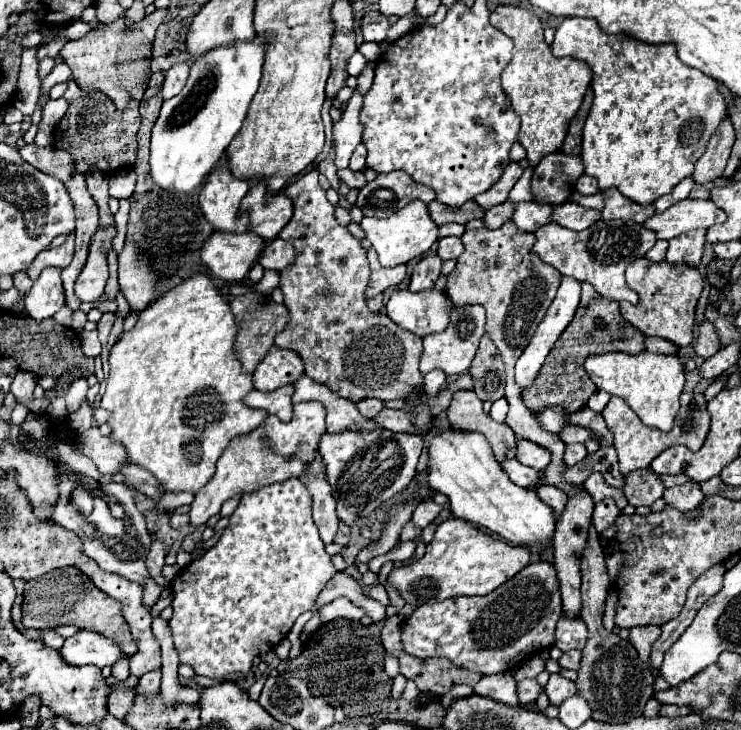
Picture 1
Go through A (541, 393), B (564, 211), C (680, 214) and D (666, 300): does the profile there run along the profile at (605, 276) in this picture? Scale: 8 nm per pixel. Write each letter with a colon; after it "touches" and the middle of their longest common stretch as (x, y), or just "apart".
A: touches (599, 293)
B: touches (572, 228)
C: touches (650, 229)
D: touches (629, 301)

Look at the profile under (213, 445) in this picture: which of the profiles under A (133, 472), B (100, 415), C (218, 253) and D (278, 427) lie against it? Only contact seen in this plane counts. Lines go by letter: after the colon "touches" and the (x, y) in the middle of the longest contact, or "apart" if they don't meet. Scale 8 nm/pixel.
A: touches (149, 473)
B: touches (99, 402)
C: touches (209, 275)
D: touches (225, 449)

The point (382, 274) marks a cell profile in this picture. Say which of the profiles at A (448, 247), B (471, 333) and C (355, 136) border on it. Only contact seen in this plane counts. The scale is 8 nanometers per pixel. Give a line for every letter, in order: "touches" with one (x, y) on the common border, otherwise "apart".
A: apart
B: apart
C: apart

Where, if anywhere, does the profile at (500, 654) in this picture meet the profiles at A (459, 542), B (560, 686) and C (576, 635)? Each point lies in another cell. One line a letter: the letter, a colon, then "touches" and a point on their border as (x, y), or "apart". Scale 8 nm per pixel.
A: touches (475, 595)
B: apart
C: touches (555, 628)

